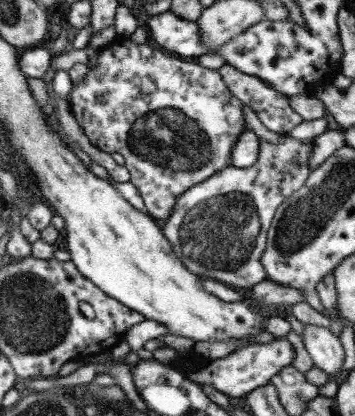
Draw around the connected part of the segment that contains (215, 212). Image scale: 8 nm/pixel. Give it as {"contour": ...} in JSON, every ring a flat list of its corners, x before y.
{"contour":[[286,134,279,144,260,138,260,146,261,155,254,166,230,166,190,188,179,199,163,228,180,260,192,272,245,292,268,279,262,254,267,248,271,225,280,206,302,189,313,171,311,158,315,146,310,141]]}

